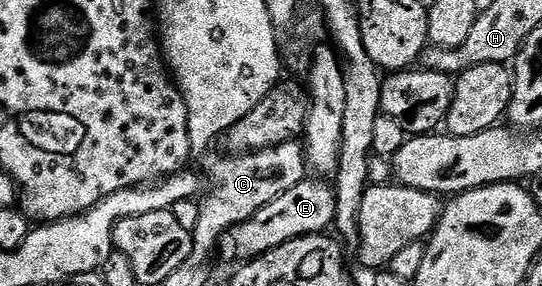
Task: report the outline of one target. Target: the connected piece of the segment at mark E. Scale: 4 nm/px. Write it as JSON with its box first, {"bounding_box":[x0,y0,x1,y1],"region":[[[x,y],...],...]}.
{"bounding_box":[219,177,337,265],"region":[[[306,177],[299,185],[291,185],[287,193],[279,193],[275,201],[267,201],[259,213],[247,217],[239,225],[227,229],[221,235],[219,259],[232,265],[244,265],[252,259],[258,259],[271,249],[279,249],[279,245],[287,245],[287,241],[295,241],[304,235],[319,235],[333,227],[337,193],[328,182],[317,177]]]}

